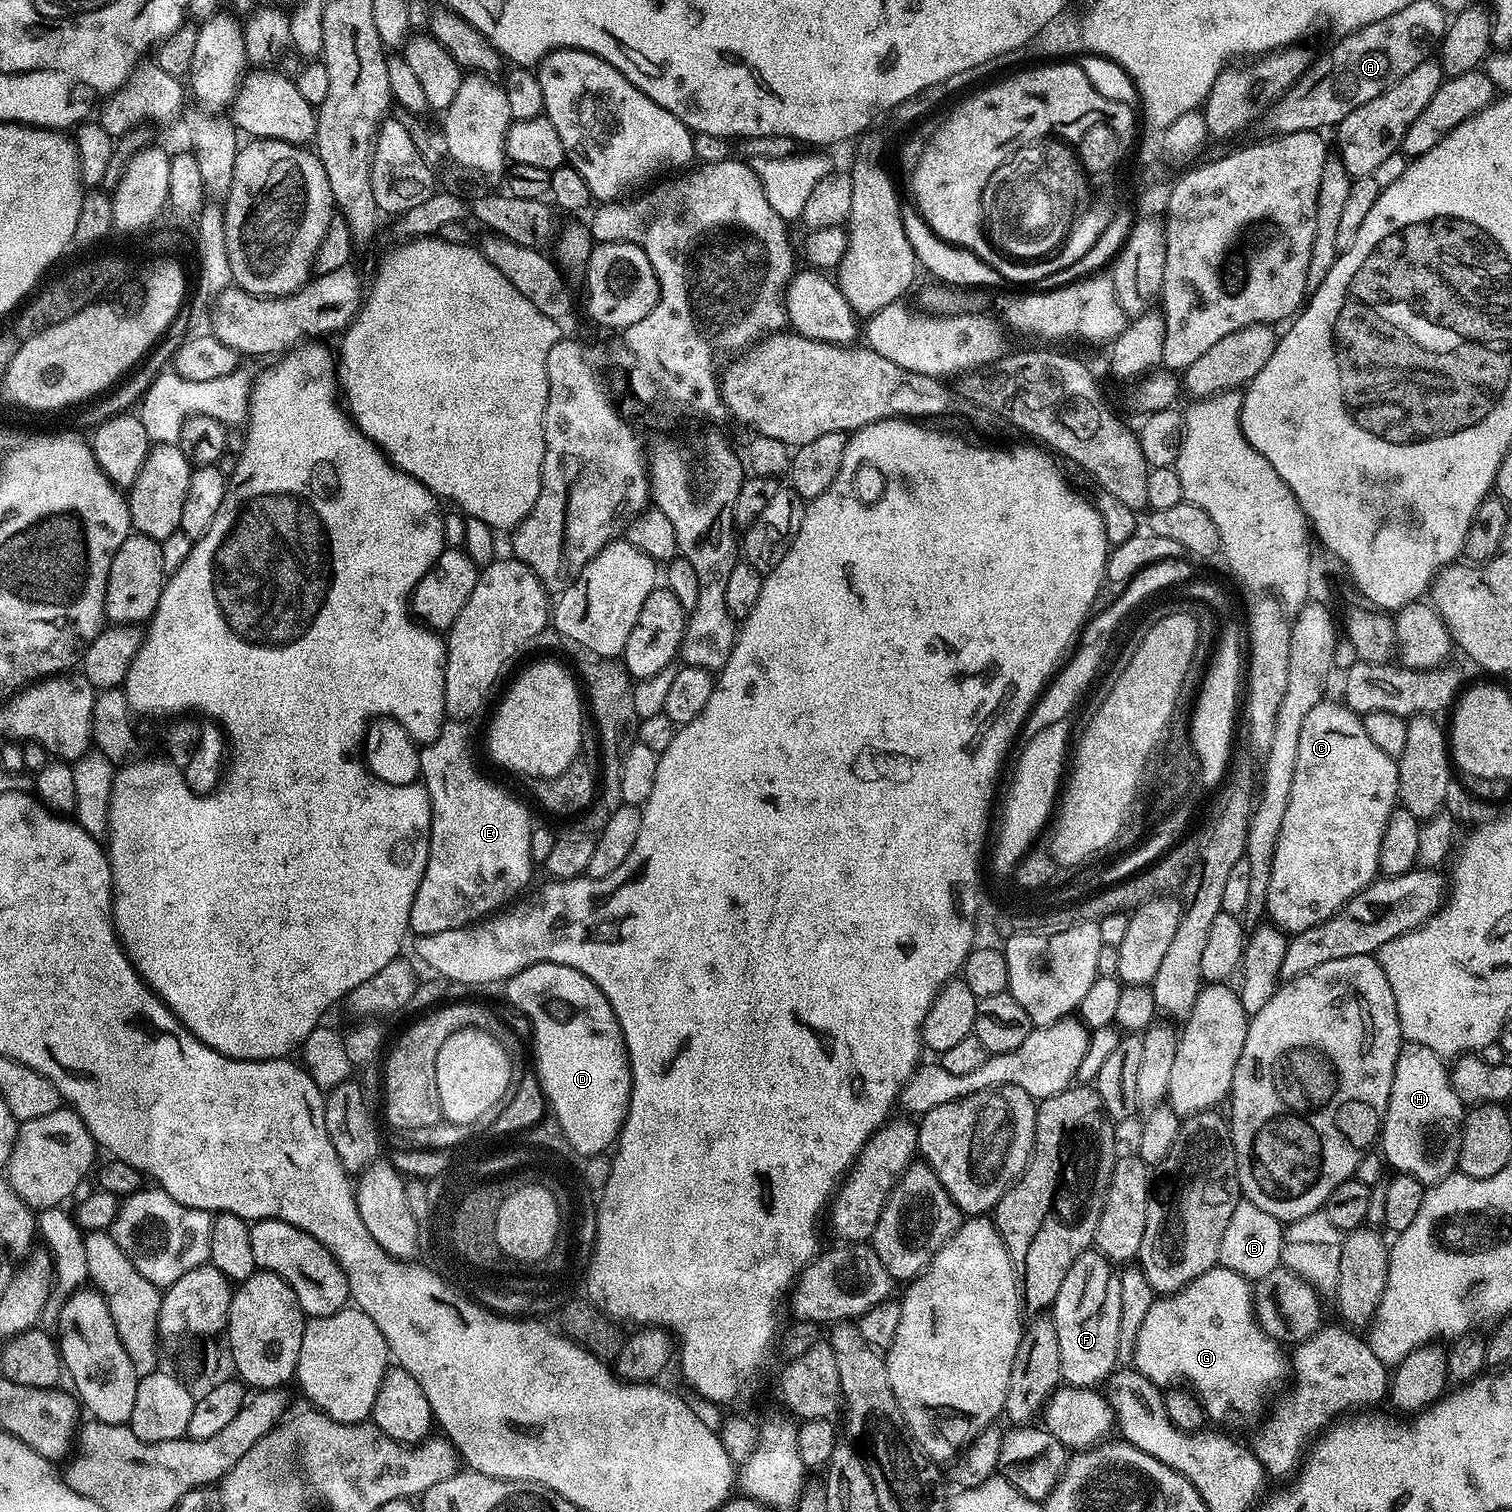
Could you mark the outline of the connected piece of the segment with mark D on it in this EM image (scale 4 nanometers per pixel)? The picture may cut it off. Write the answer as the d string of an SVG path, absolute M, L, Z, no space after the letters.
M561 964L530 966L509 978L503 988L509 1002L522 1015L528 1016L532 1023L532 1036L536 1039L534 1072L540 1078L540 1084L544 1087L544 1099L550 1105L551 1115L560 1123L568 1146L580 1158L607 1153L617 1143L620 1129L628 1119L632 1071L624 1035L606 994L602 994L602 990L598 990L598 986L594 986L586 974Z

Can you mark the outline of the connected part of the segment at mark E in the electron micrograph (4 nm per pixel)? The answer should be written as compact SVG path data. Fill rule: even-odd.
M464 722L445 723L434 743L423 745L420 752L419 775L432 803L432 833L426 870L422 874L418 894L414 894L414 906L410 906L408 927L416 936L465 928L485 919L515 901L534 871L530 858L530 838L534 827L532 816L510 793L491 784L476 769L472 748L468 745L468 727Z

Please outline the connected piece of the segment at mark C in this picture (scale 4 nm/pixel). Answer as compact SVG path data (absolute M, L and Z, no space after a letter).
M1325 698L1318 706L1314 706L1314 710L1306 714L1306 723L1302 725L1302 734L1298 738L1298 766L1294 766L1294 786L1290 786L1290 802L1286 805L1286 815L1282 817L1282 830L1278 830L1278 846L1274 846L1274 866L1270 866L1270 890L1266 912L1271 923L1288 934L1310 930L1310 926L1318 926L1336 915L1350 898L1357 896L1366 885L1377 879L1382 834L1386 830L1386 822L1390 814L1397 807L1399 795L1396 760L1382 754L1382 750L1374 746L1374 742L1366 734L1363 719L1349 710L1347 704L1343 702L1335 704L1331 698Z

